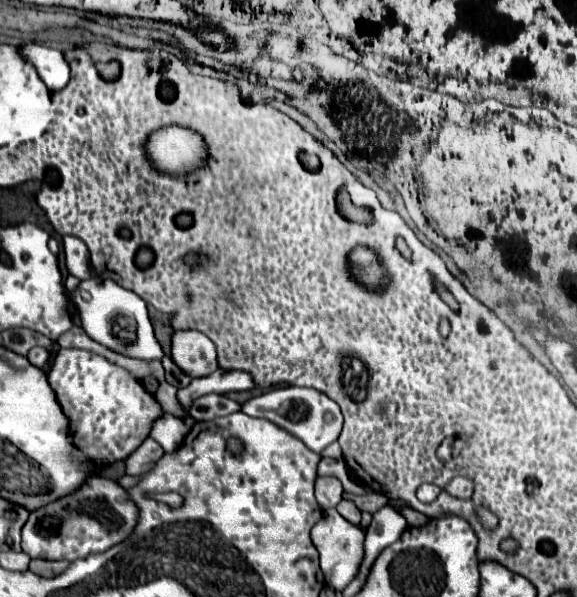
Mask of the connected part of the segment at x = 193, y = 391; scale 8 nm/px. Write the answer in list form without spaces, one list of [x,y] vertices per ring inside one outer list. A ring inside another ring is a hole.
[[[218,369],[216,373],[208,375],[208,377],[200,377],[200,379],[192,379],[192,383],[188,387],[178,389],[178,403],[182,405],[186,416],[184,423],[188,426],[194,425],[196,421],[188,414],[192,401],[198,399],[200,395],[206,393],[230,393],[230,391],[248,391],[252,389],[254,383],[248,377],[248,373],[242,371],[222,371]]]

